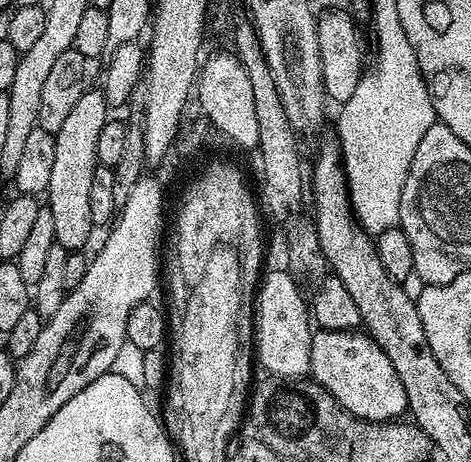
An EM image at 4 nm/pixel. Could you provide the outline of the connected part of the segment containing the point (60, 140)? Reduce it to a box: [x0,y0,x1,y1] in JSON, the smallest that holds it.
[46,90,110,250]

